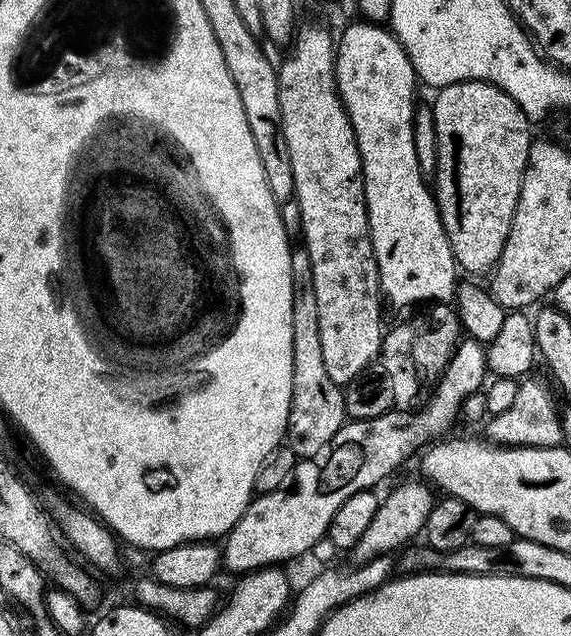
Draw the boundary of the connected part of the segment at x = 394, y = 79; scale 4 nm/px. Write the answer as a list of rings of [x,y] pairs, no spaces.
[[[360,21],[361,23],[351,23],[340,35],[337,35],[337,46],[335,49],[335,80],[341,101],[347,110],[349,121],[355,130],[357,137],[357,149],[361,157],[363,166],[363,192],[365,193],[365,205],[367,206],[367,220],[369,221],[369,233],[373,241],[373,253],[377,257],[377,273],[379,274],[379,289],[388,304],[395,307],[411,307],[414,303],[425,303],[421,305],[450,304],[455,298],[455,288],[457,278],[457,264],[455,254],[449,245],[449,237],[443,228],[443,222],[439,216],[439,207],[435,203],[435,197],[428,180],[424,179],[421,169],[417,169],[417,149],[413,149],[413,121],[415,120],[415,83],[417,76],[405,49],[399,43],[395,32],[378,22]]]

